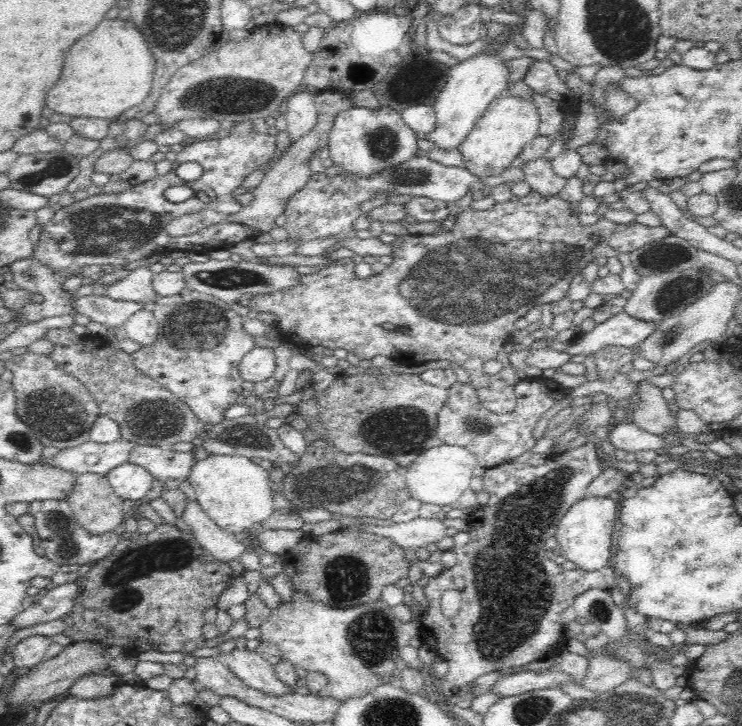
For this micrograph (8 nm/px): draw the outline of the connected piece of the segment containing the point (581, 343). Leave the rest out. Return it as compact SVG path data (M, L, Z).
M613 314L609 320L598 323L591 332L585 332L572 341L567 349L571 356L574 354L595 354L606 346L638 347L659 325L658 321L648 322L626 314Z

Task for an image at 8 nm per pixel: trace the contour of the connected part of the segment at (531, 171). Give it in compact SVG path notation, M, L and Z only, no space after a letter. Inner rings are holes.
M545 156L528 160L521 168L524 173L524 181L532 187L533 191L539 192L541 196L556 194L564 188L567 178L558 176L552 166L552 160Z

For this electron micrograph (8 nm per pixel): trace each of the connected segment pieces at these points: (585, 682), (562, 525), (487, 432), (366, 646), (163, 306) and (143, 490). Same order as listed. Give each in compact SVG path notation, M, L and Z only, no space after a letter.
M590 654L589 665L586 676L580 683L586 690L597 694L613 692L613 690L628 680L630 669L624 659L616 657L603 657L597 654Z
M584 498L574 504L559 522L555 538L559 556L572 561L576 569L586 572L598 572L606 568L610 560L612 532L615 529L616 515L619 514L619 501L610 498Z
M536 376L523 378L515 386L516 405L514 410L503 414L489 415L481 404L472 382L454 382L446 385L448 398L437 417L436 435L446 446L458 446L470 452L477 461L477 467L490 470L513 463L516 458L532 451L537 440L534 430L544 414L551 410L554 403L565 396L566 388L553 379Z
M294 590L290 602L282 601L281 607L271 610L260 627L260 638L278 646L281 656L295 669L318 671L327 676L326 688L319 692L322 697L342 701L368 692L378 684L388 683L388 676L401 667L398 653L403 647L396 644L402 636L402 621L381 598L336 609L310 598L303 590Z
M188 287L174 296L157 298L151 310L158 321L160 335L152 344L141 346L131 354L136 368L188 404L204 425L214 427L222 424L226 420L226 412L237 403L236 398L244 390L242 384L245 380L240 374L239 364L255 346L253 336L243 327L243 318L228 303Z
M130 462L120 464L106 476L112 491L122 501L133 500L139 503L144 501L153 483L151 475L144 468Z

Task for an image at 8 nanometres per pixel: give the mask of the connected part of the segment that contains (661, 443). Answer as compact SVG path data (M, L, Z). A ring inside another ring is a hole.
M632 424L611 425L608 440L616 449L640 454L640 452L652 452L658 457L668 456L669 448L673 447L668 440L649 434Z

